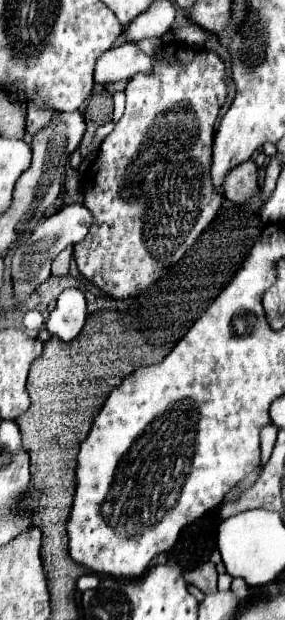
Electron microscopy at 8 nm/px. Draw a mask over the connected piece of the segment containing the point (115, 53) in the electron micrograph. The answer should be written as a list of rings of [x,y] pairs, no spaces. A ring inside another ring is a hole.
[[[122,43],[96,61],[94,79],[98,83],[116,83],[120,79],[132,79],[136,73],[152,73],[152,69],[154,57],[142,53],[136,43]]]

